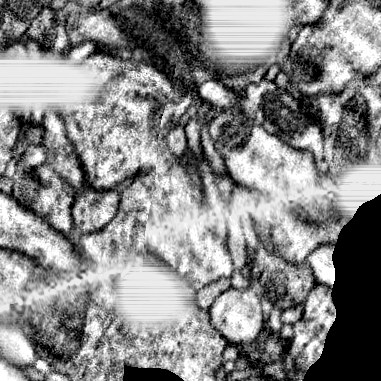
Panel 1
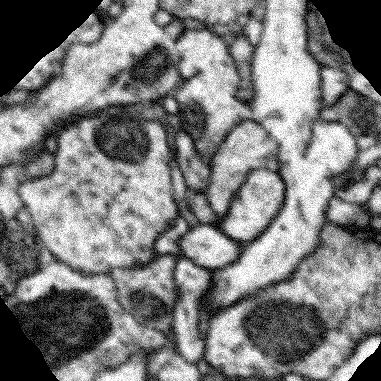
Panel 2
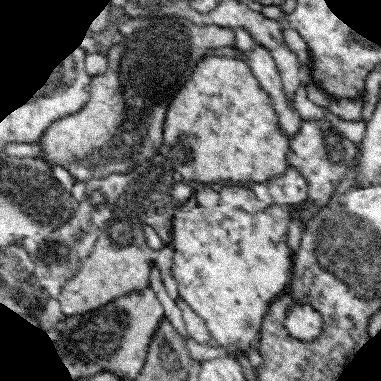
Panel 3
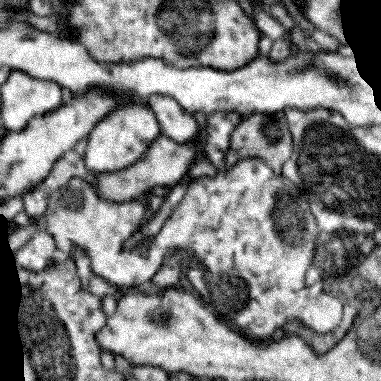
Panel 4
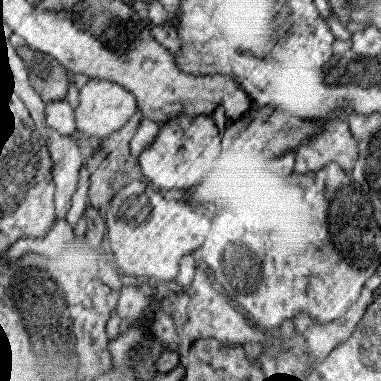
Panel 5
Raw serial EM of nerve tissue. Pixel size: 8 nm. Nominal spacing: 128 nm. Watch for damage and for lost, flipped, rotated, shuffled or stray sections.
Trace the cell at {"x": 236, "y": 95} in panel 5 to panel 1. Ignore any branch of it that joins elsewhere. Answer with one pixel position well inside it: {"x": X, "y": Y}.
{"x": 60, "y": 154}

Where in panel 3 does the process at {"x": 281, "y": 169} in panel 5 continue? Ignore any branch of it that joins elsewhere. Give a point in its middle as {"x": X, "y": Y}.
{"x": 279, "y": 193}

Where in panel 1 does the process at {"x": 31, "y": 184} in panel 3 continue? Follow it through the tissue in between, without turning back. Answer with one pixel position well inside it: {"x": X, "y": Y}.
{"x": 353, "y": 38}

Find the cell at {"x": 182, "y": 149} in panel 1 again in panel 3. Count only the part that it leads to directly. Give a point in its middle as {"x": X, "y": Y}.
{"x": 208, "y": 198}

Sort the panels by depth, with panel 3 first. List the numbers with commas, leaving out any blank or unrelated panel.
3, 1, 2, 4, 5

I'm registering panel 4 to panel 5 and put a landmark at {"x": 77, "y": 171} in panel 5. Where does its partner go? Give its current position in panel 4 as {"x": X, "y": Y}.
{"x": 14, "y": 174}

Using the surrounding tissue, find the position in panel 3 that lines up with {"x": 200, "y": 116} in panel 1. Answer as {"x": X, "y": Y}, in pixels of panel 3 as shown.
{"x": 170, "y": 193}

